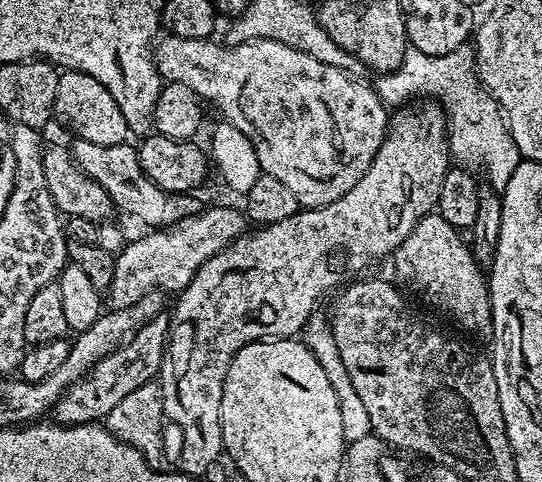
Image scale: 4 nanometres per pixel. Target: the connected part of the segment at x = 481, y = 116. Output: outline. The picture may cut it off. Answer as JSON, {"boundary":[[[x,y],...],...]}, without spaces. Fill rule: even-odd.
{"boundary":[[[413,49],[407,50],[395,71],[384,71],[373,80],[372,86],[387,108],[397,109],[411,101],[431,97],[446,112],[448,127],[454,131],[474,131],[474,143],[486,162],[489,182],[499,188],[508,185],[508,177],[520,161],[516,141],[512,137],[506,116],[498,106],[498,100],[490,96],[482,85],[469,50],[459,49],[447,55],[429,55]]]}

